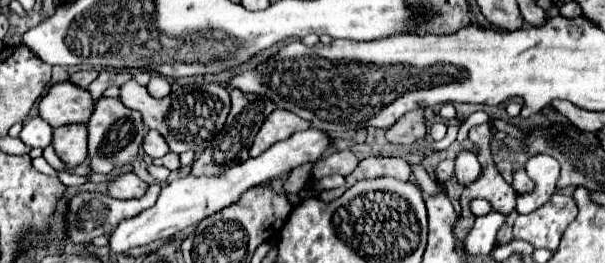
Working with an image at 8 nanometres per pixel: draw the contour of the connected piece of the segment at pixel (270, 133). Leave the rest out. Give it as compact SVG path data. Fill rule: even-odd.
M275 109L265 119L263 127L259 129L259 133L255 137L255 143L253 143L253 147L251 147L249 153L251 153L251 157L257 157L265 149L269 149L273 143L283 141L283 139L291 137L295 131L305 131L309 127L311 127L311 123L307 123L301 117L297 117L295 113L285 111L285 109Z

